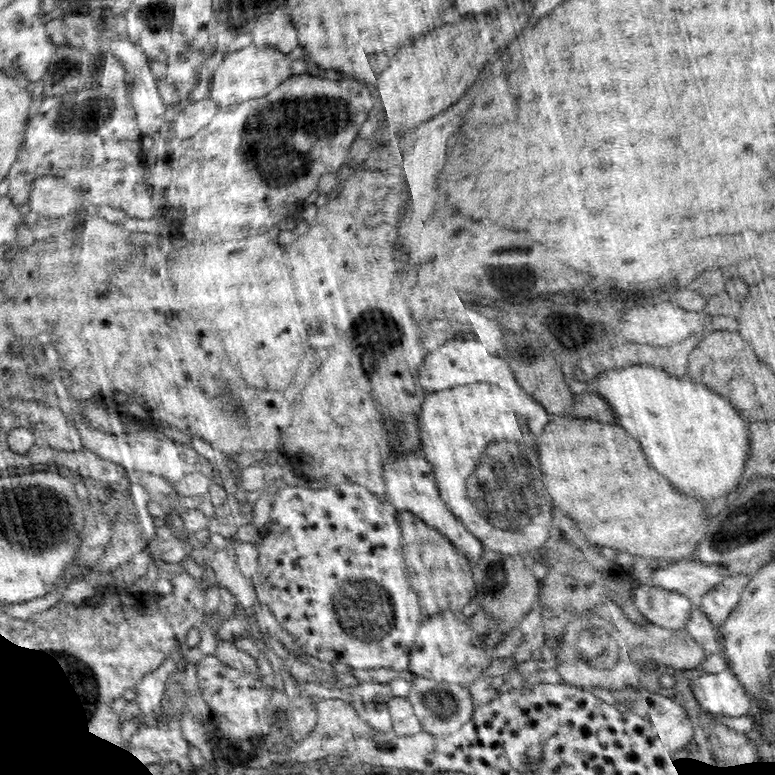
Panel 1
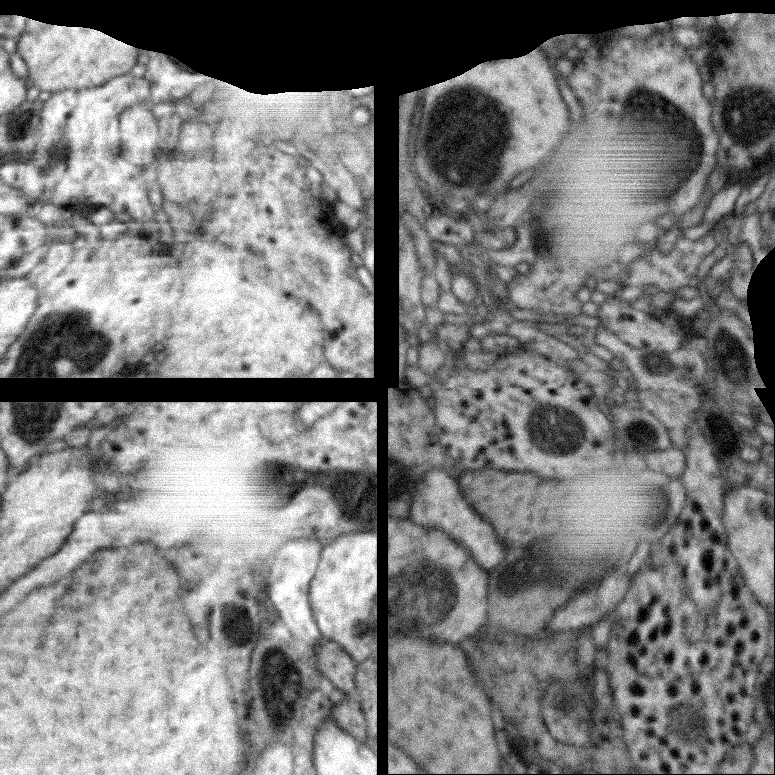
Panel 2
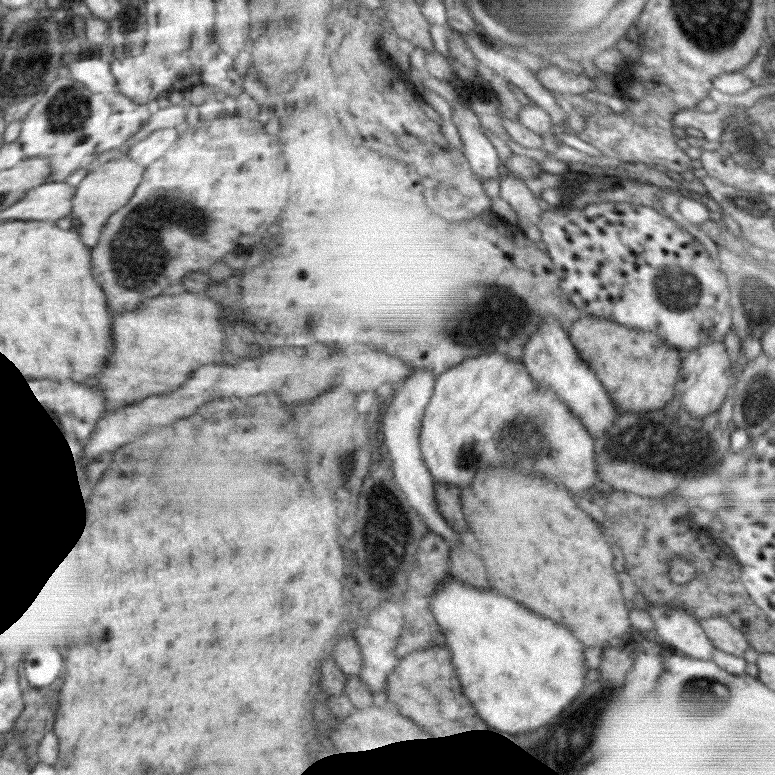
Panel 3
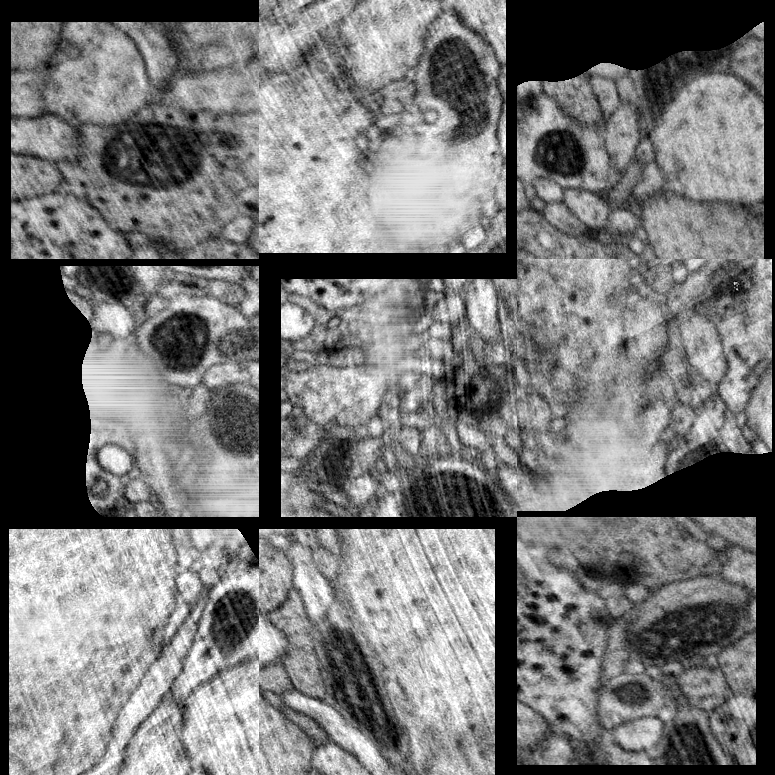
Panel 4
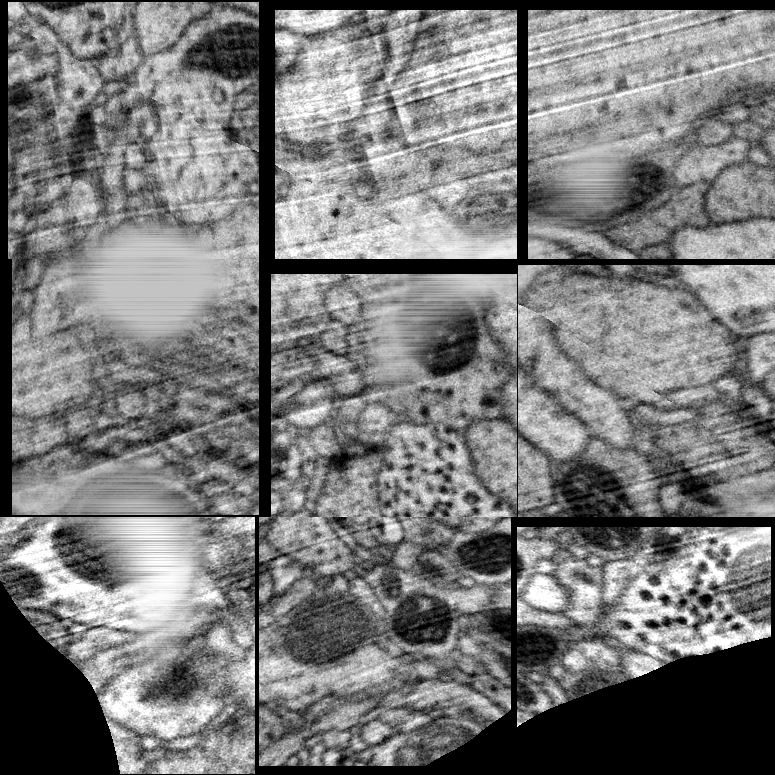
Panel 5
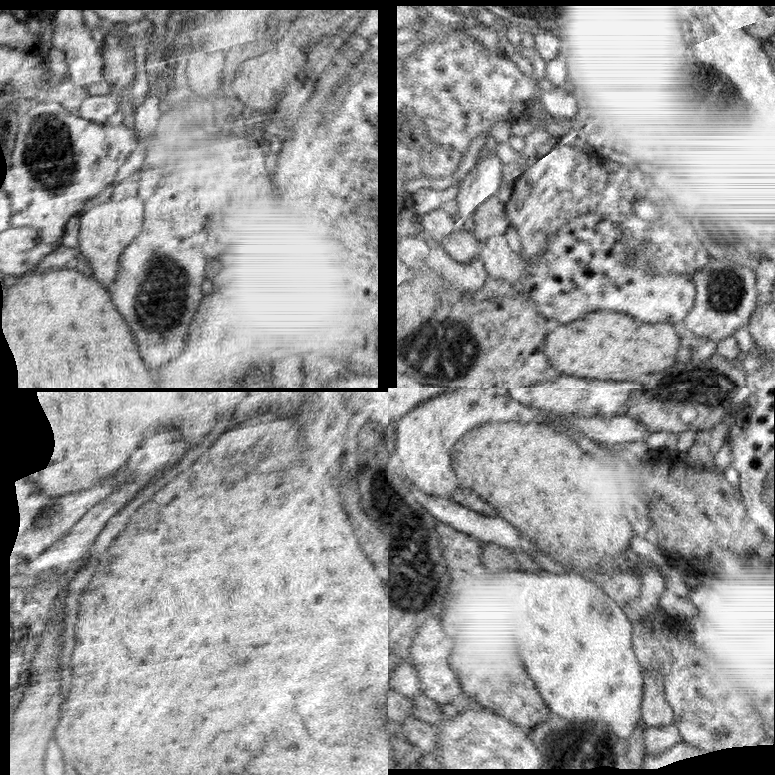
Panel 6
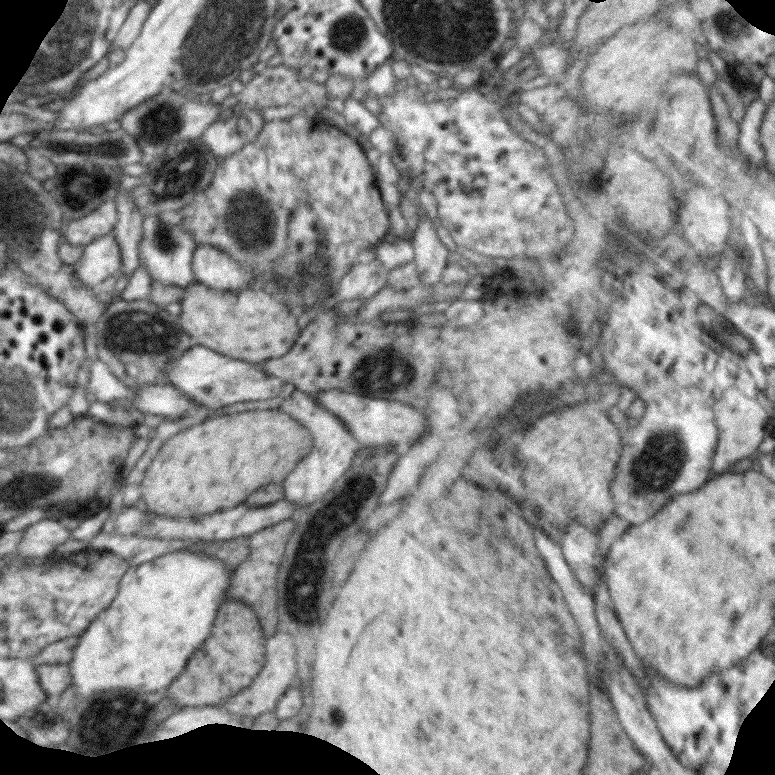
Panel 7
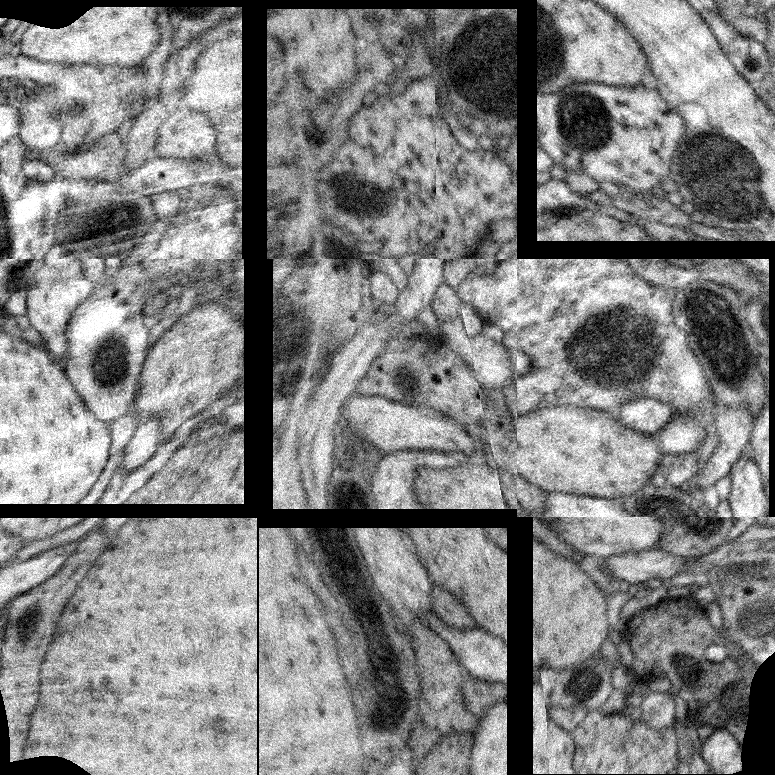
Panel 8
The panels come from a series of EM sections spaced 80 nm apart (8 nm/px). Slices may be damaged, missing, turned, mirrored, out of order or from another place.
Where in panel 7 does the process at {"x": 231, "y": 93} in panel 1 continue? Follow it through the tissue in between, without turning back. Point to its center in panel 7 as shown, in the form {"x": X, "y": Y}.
{"x": 744, "y": 422}

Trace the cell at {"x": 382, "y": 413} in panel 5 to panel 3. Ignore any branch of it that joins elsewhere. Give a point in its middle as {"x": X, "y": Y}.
{"x": 514, "y": 192}

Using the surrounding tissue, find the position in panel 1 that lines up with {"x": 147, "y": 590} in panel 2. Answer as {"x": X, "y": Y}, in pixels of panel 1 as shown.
{"x": 484, "y": 190}

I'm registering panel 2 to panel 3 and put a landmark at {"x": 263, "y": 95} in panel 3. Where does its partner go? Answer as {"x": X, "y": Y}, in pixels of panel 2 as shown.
{"x": 173, "y": 220}

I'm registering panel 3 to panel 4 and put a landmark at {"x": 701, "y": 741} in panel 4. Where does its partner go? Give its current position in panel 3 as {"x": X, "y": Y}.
{"x": 741, "y": 311}

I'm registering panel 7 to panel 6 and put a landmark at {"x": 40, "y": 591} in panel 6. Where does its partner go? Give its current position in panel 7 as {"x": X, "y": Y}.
{"x": 636, "y": 770}

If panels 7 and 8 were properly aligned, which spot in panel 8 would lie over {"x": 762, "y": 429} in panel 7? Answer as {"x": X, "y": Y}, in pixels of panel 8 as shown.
{"x": 25, "y": 287}

